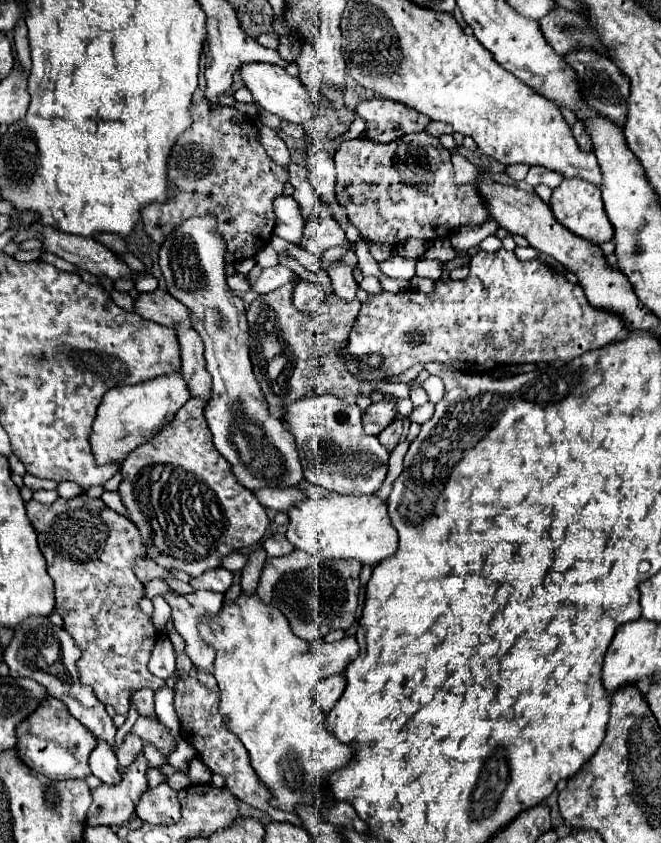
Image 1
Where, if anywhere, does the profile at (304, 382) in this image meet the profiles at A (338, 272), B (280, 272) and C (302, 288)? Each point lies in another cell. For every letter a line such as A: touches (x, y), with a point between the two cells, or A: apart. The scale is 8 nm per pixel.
A: touches (344, 299)
B: touches (279, 287)
C: touches (295, 305)

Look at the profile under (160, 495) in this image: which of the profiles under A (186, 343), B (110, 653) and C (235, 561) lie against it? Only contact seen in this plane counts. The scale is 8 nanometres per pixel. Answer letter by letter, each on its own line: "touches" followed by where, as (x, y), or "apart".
A: touches (201, 398)
B: touches (139, 534)
C: touches (226, 555)

